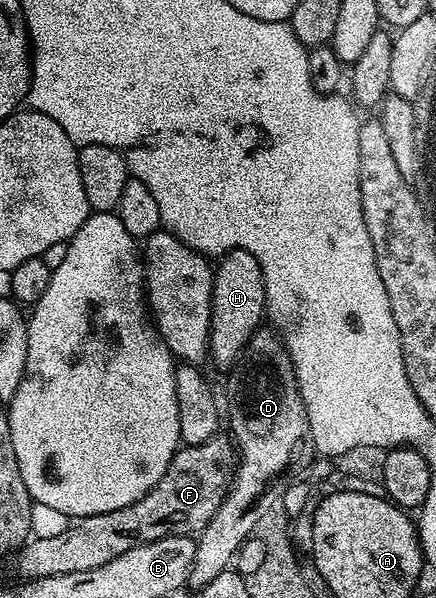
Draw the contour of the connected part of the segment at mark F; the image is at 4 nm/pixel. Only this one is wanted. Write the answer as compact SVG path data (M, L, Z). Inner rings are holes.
M224 435L212 436L199 446L178 448L163 478L159 478L159 482L150 492L143 494L143 498L131 502L131 506L123 506L107 514L80 517L55 538L30 539L16 553L18 574L25 580L38 580L51 574L75 574L75 570L95 570L95 566L103 566L103 562L111 562L111 558L119 558L119 554L127 554L127 550L135 550L135 546L140 544L155 542L168 536L193 536L201 533L205 524L211 522L217 512L217 507L224 500L235 476L235 445L228 435Z

